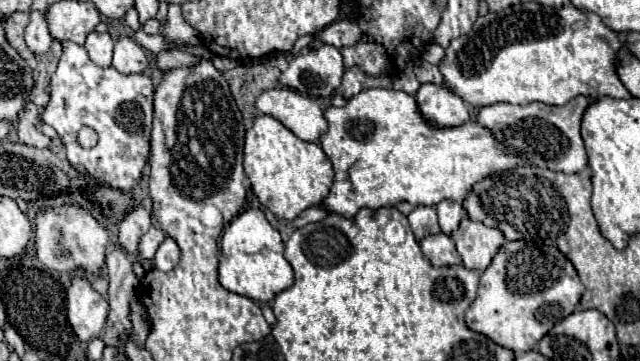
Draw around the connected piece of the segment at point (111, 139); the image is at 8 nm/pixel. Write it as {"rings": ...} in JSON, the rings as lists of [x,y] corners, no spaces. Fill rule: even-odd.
{"rings":[[[64,44],[64,52],[62,58],[58,62],[58,68],[50,80],[50,88],[52,88],[52,100],[46,106],[42,120],[46,124],[50,124],[58,136],[64,140],[66,144],[66,156],[68,162],[72,166],[80,166],[84,168],[90,176],[94,176],[96,180],[118,188],[118,190],[132,190],[140,184],[142,180],[142,170],[146,166],[146,158],[150,154],[150,130],[152,130],[152,98],[154,98],[154,86],[152,80],[146,74],[120,74],[118,70],[110,68],[100,68],[96,66],[86,48],[78,46],[78,44]],[[82,126],[90,126],[96,130],[98,134],[98,146],[94,148],[82,148],[76,142],[76,134]]]}

